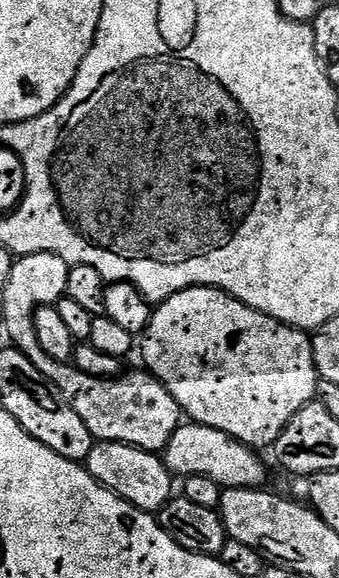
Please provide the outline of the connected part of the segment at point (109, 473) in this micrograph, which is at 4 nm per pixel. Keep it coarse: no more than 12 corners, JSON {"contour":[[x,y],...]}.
{"contour":[[96,442],[86,469],[139,510],[174,497],[163,457]]}

